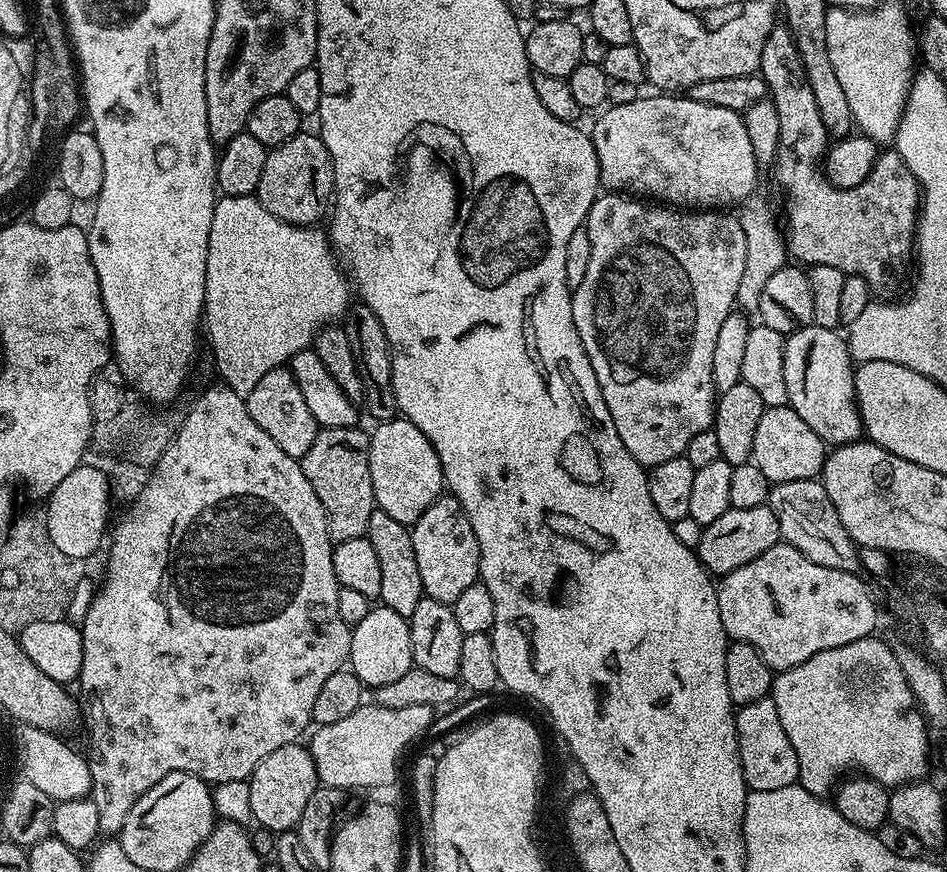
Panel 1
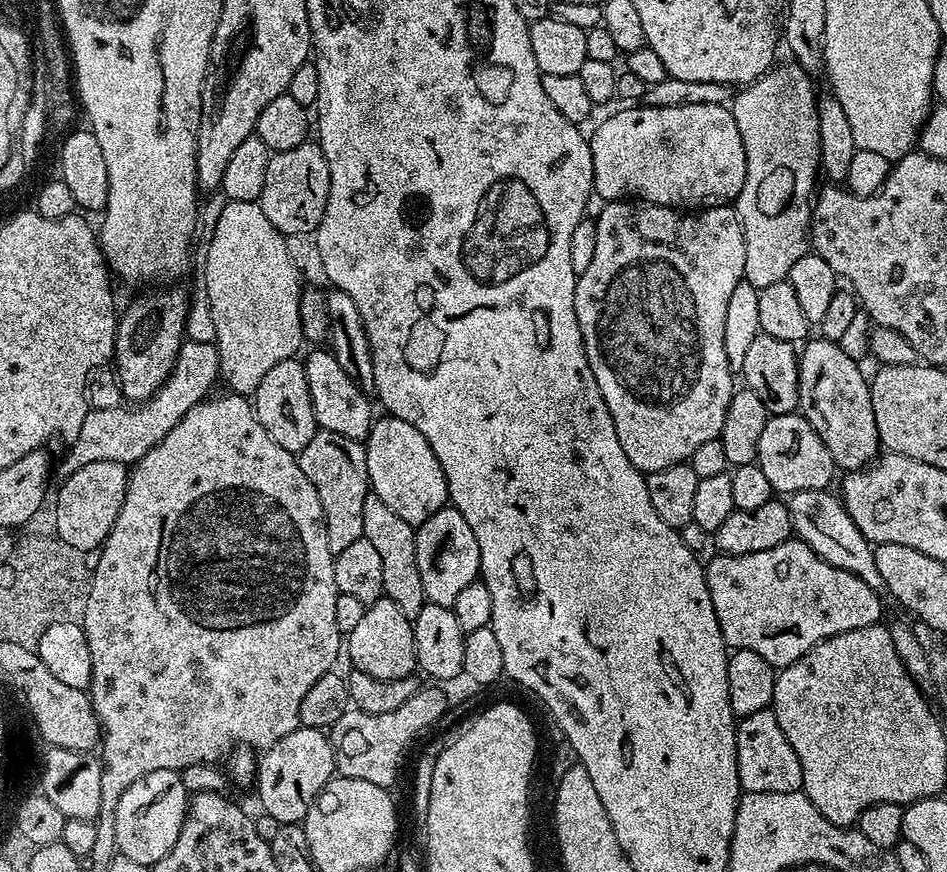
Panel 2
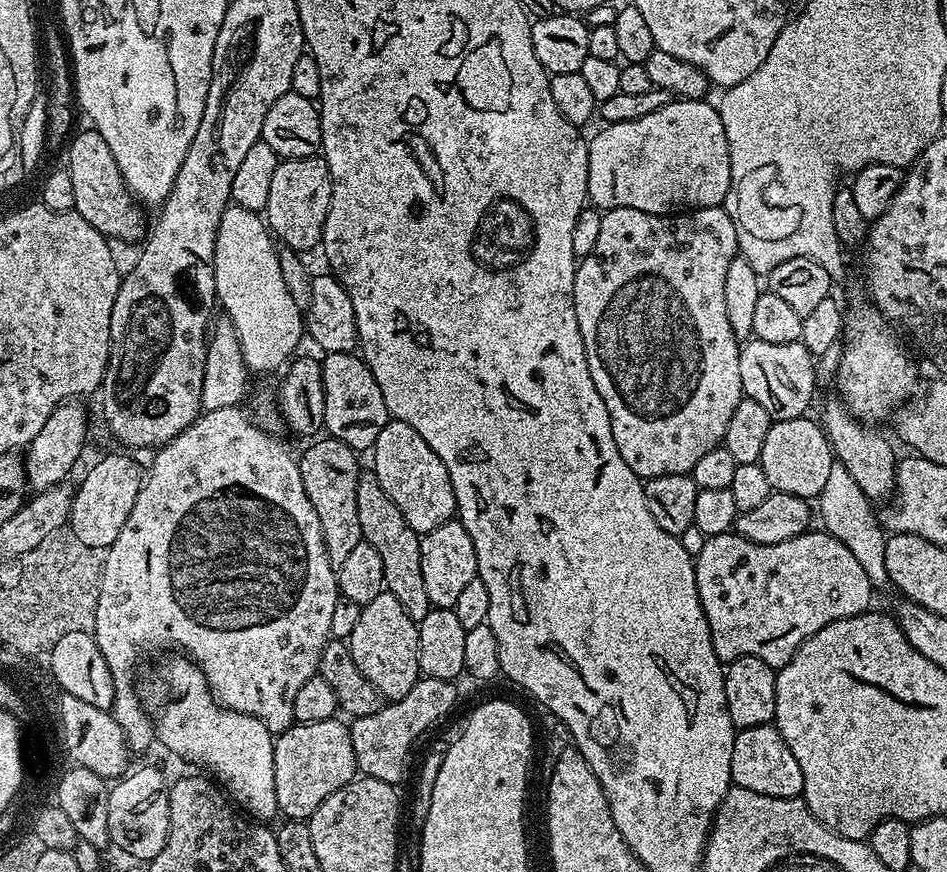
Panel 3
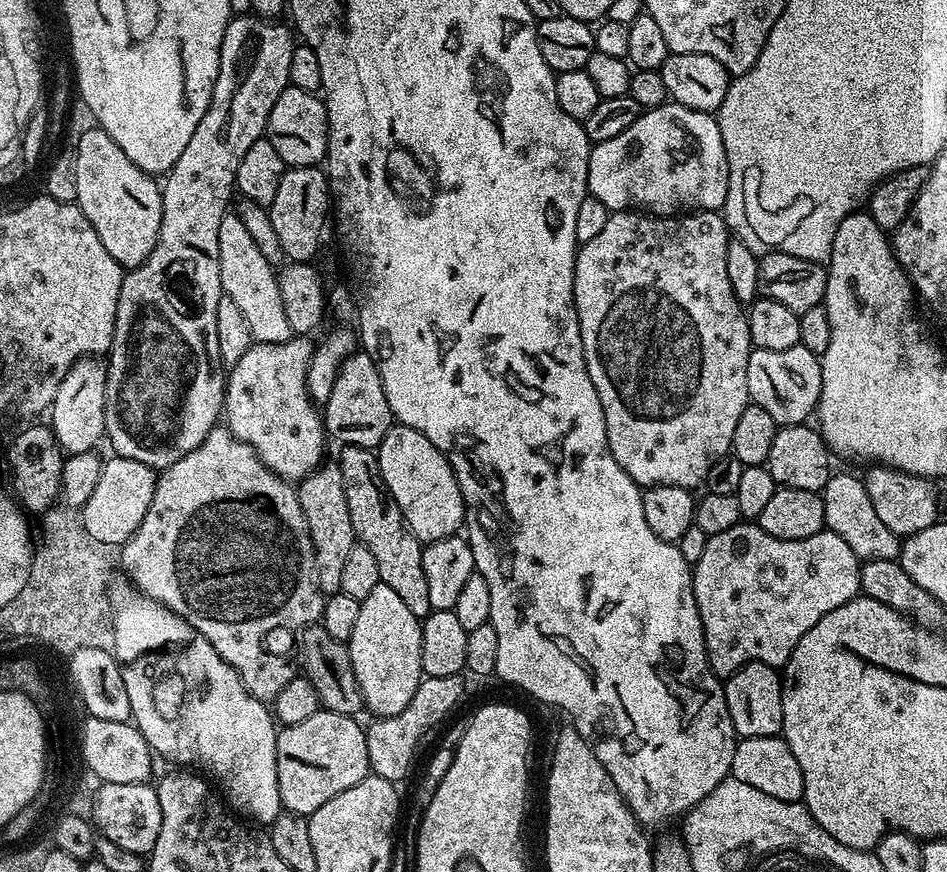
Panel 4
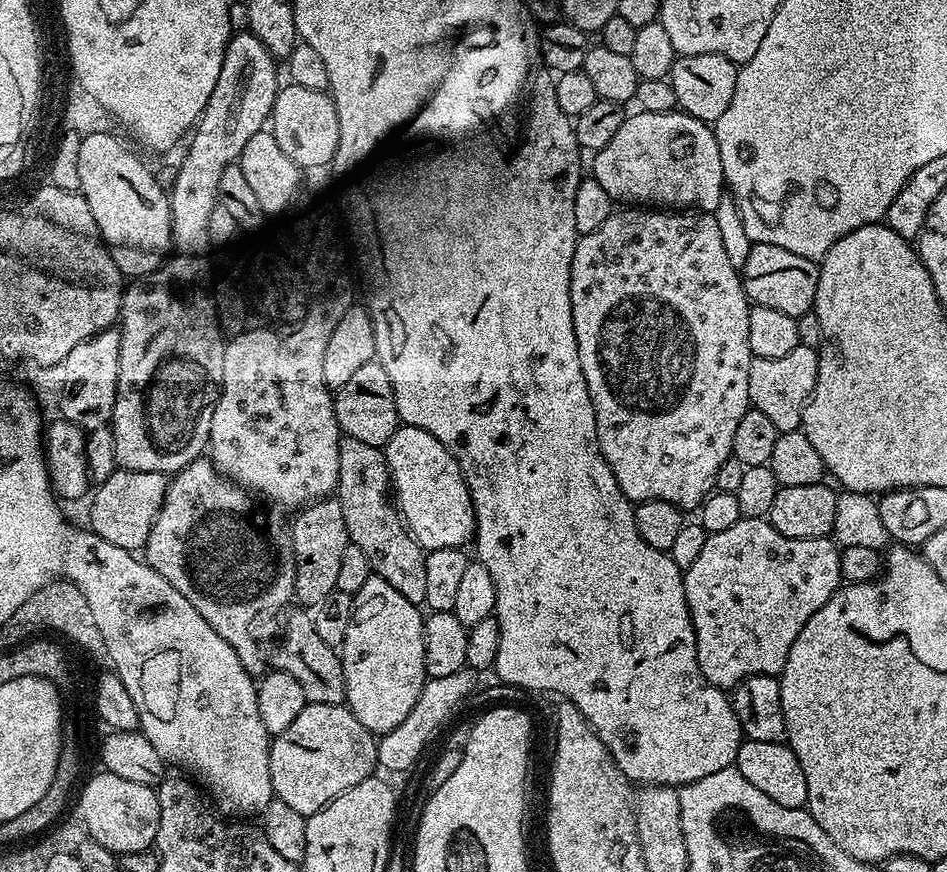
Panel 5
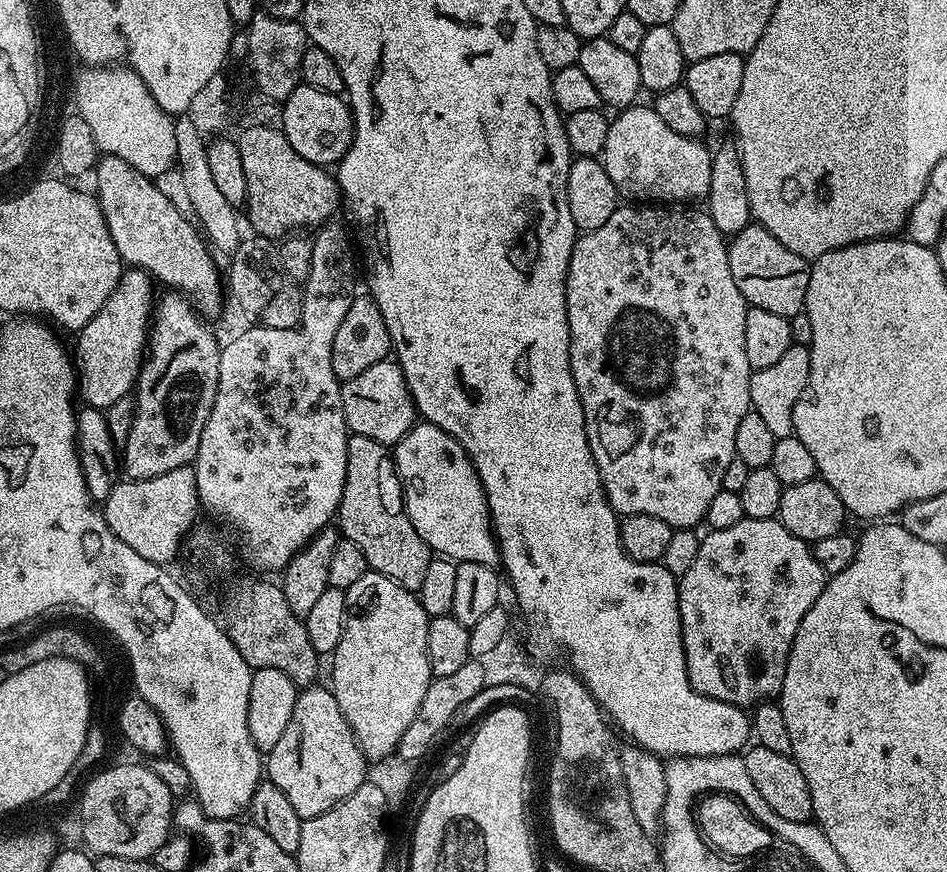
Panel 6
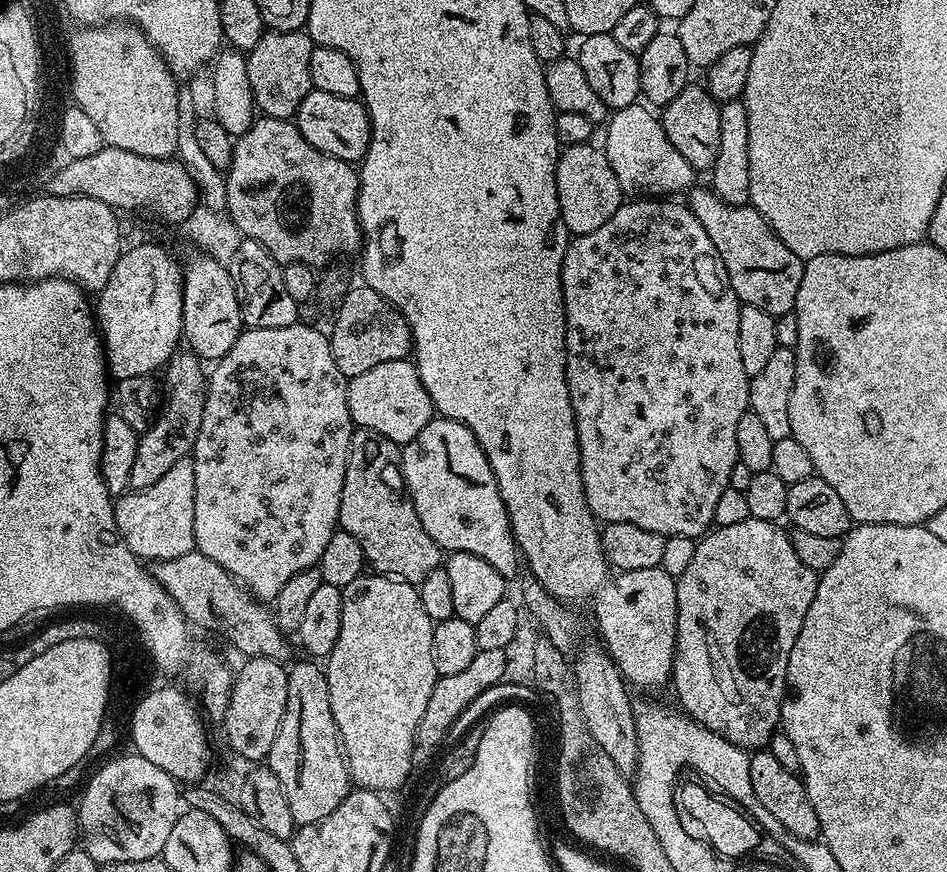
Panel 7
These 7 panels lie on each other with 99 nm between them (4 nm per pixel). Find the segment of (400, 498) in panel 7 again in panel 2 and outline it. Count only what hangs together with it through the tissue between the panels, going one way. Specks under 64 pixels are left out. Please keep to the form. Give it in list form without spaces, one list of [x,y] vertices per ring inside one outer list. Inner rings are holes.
[[[369,494],[362,502],[362,530],[363,539],[369,540],[378,550],[382,562],[382,586],[384,596],[410,621],[416,619],[416,615],[422,610],[426,602],[422,590],[422,574],[418,574],[418,554],[416,553],[416,528],[407,524],[382,498],[375,494]]]

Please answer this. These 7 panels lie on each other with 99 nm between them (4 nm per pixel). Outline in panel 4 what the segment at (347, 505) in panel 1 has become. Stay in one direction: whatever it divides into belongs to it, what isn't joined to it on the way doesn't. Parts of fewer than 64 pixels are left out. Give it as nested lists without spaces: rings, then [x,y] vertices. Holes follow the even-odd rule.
[[[321,463],[309,476],[299,481],[296,497],[302,506],[302,514],[308,523],[310,538],[314,546],[316,581],[320,591],[331,594],[340,591],[342,569],[350,550],[358,543],[354,526],[350,522],[350,506],[346,506],[346,490],[342,486],[342,470],[339,463]]]

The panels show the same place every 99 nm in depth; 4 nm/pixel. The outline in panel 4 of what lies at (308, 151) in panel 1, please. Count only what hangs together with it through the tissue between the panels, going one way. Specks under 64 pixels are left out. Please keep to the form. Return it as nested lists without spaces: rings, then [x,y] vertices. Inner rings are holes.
[[[320,166],[288,168],[278,182],[274,202],[267,205],[267,210],[285,257],[292,262],[315,261],[320,239],[324,236],[324,223],[330,220],[330,189],[325,169]]]

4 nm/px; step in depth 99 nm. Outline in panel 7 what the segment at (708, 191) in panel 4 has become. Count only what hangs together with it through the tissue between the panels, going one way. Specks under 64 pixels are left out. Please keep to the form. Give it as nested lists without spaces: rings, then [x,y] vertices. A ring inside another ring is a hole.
[[[640,102],[617,108],[609,115],[603,129],[602,147],[614,170],[614,178],[618,178],[620,191],[632,198],[672,198],[675,192],[687,193],[698,173],[686,158],[682,158],[682,154],[678,154],[678,150],[674,150],[659,119],[647,110]]]

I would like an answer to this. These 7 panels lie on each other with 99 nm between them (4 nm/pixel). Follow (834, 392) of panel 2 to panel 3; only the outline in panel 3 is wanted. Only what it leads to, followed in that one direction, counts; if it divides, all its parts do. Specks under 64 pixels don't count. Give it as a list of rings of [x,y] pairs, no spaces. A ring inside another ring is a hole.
[[[839,398],[825,402],[822,427],[826,438],[832,444],[835,463],[846,466],[848,473],[854,477],[854,482],[858,482],[862,494],[866,494],[873,502],[879,502],[887,496],[889,499],[895,493],[898,456],[892,453],[891,442],[886,437],[879,436],[875,427],[852,415],[852,411]]]

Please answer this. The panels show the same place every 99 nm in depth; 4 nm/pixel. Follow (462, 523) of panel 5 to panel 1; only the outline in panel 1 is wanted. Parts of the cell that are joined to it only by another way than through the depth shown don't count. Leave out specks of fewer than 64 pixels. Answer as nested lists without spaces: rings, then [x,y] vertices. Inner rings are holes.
[[[397,418],[379,421],[375,427],[368,441],[368,461],[377,509],[411,526],[445,491],[442,462],[426,434],[414,422]]]

